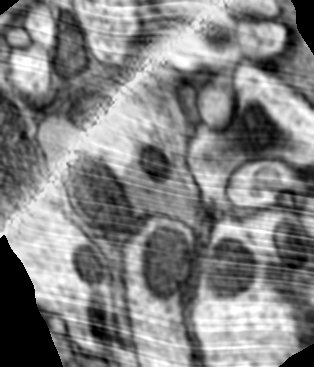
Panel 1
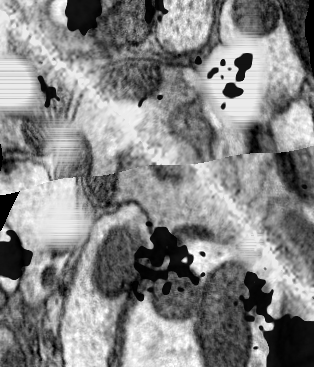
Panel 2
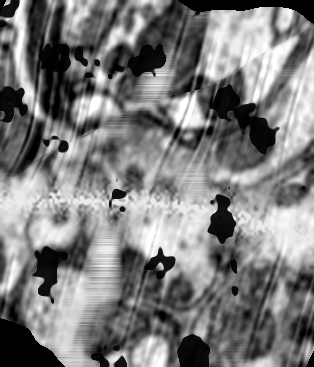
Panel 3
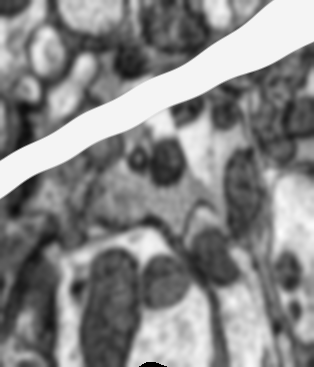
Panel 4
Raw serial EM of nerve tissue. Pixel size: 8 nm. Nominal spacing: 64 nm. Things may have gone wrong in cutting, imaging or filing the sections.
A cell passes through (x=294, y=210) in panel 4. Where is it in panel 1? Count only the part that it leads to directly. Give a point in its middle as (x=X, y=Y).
(x=59, y=271)

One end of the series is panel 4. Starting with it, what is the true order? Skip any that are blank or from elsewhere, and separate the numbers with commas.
4, 2, 3, 1

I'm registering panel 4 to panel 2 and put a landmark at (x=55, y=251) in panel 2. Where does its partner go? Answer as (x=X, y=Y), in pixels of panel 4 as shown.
(x=290, y=280)

